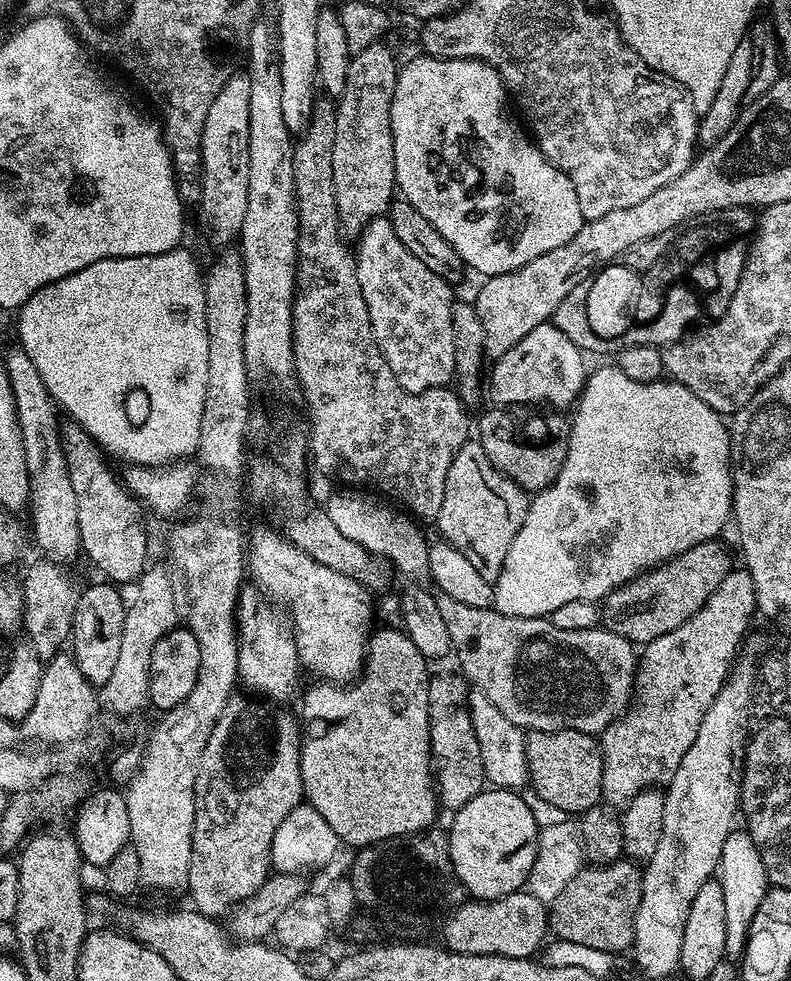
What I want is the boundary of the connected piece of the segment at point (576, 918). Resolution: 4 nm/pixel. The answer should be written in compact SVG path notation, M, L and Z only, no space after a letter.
M619 858L611 864L585 866L580 869L562 894L548 905L548 926L557 940L578 942L591 949L619 954L633 947L634 924L638 914L638 904L642 902L642 882L644 873L637 861Z

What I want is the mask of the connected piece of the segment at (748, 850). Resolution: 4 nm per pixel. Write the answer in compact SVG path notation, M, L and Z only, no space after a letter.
M733 830L726 838L726 842L722 846L718 879L722 886L722 894L726 894L728 903L726 953L729 957L736 958L744 951L748 927L770 889L768 875L762 866L762 854L758 854L758 846L754 846L754 838L750 838L747 830Z

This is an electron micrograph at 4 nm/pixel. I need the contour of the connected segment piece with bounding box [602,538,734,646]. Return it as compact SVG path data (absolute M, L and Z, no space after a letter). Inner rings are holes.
M723 539L707 540L665 564L650 568L613 590L602 601L602 624L608 631L643 646L670 630L678 630L718 590L722 578L734 571L732 556Z

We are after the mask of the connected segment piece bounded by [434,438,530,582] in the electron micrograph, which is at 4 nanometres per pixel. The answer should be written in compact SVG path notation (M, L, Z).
M472 438L454 454L454 462L450 462L446 494L442 494L442 510L438 510L434 527L454 550L466 554L484 580L495 582L502 574L506 554L510 554L514 534L518 534L522 522L526 522L529 503L529 493L499 472L490 458L486 458L486 450L482 450L479 439Z

